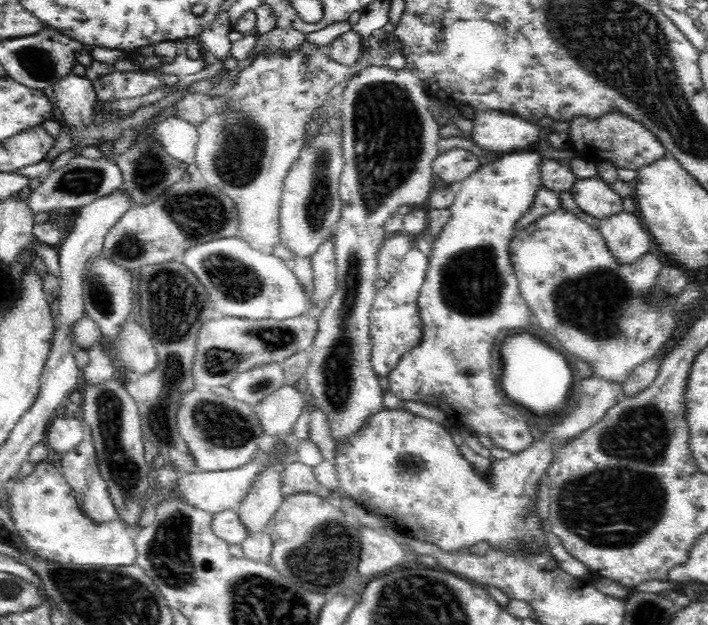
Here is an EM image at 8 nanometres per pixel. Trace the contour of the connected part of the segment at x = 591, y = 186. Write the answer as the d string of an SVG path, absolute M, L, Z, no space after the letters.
M601 178L578 179L571 194L576 205L594 218L603 219L623 211L623 198Z

